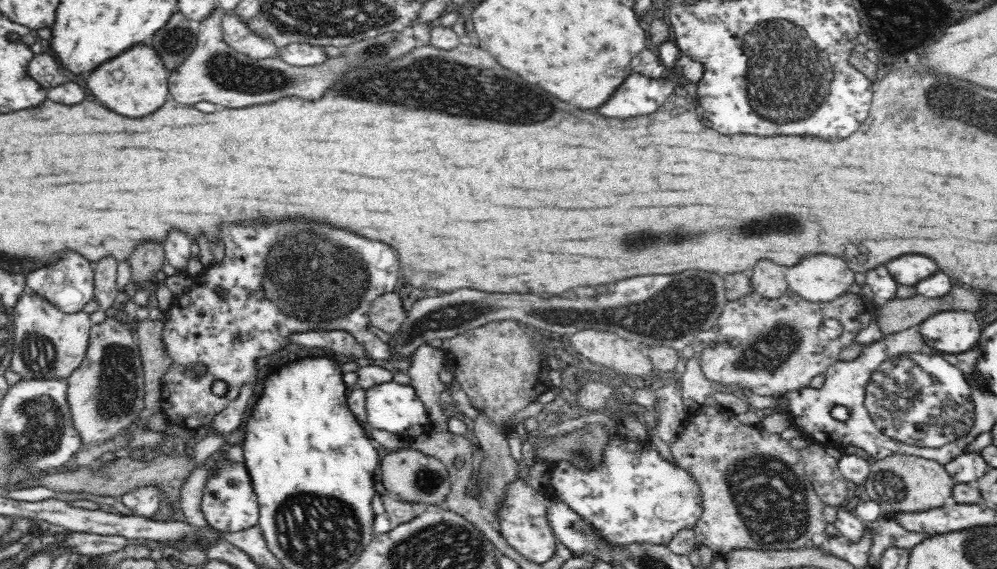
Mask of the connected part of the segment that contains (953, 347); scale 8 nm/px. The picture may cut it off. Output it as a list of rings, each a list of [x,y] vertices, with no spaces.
[[[942,311],[927,318],[918,326],[924,343],[940,352],[960,354],[976,346],[980,340],[980,324],[976,313]]]

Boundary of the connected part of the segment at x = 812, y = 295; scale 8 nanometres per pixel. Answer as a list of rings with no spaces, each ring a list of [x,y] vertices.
[[[806,256],[787,267],[789,288],[811,303],[825,303],[848,293],[855,272],[836,256]]]

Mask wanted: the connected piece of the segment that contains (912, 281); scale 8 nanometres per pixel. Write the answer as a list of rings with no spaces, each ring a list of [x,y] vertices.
[[[918,254],[894,258],[886,266],[897,283],[906,284],[906,286],[915,286],[917,282],[932,276],[934,272],[938,272],[938,266],[932,258],[918,256]]]

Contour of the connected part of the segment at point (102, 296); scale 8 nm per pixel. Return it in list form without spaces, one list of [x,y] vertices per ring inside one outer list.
[[[114,258],[100,260],[93,266],[94,271],[94,299],[104,312],[114,304],[118,296],[116,287],[116,268],[118,263]]]

